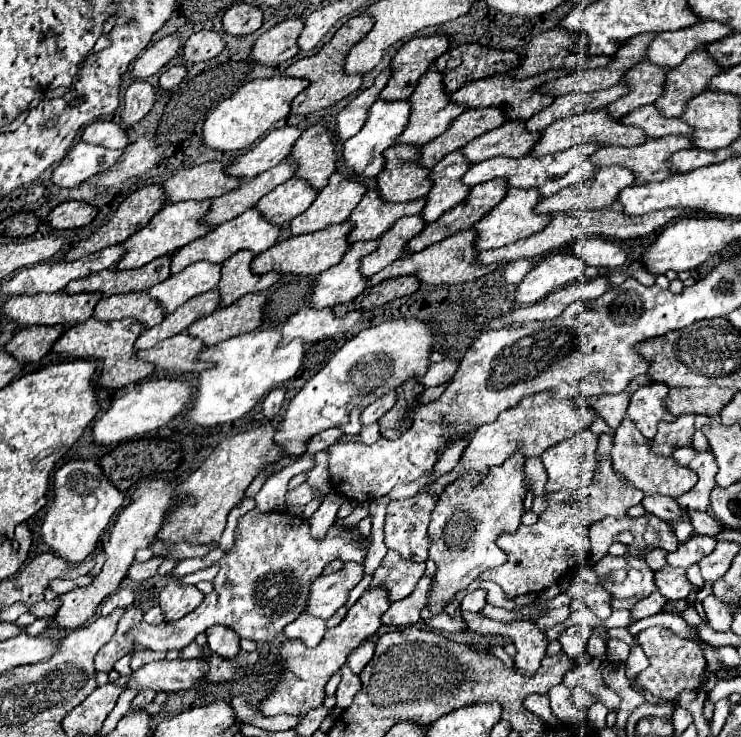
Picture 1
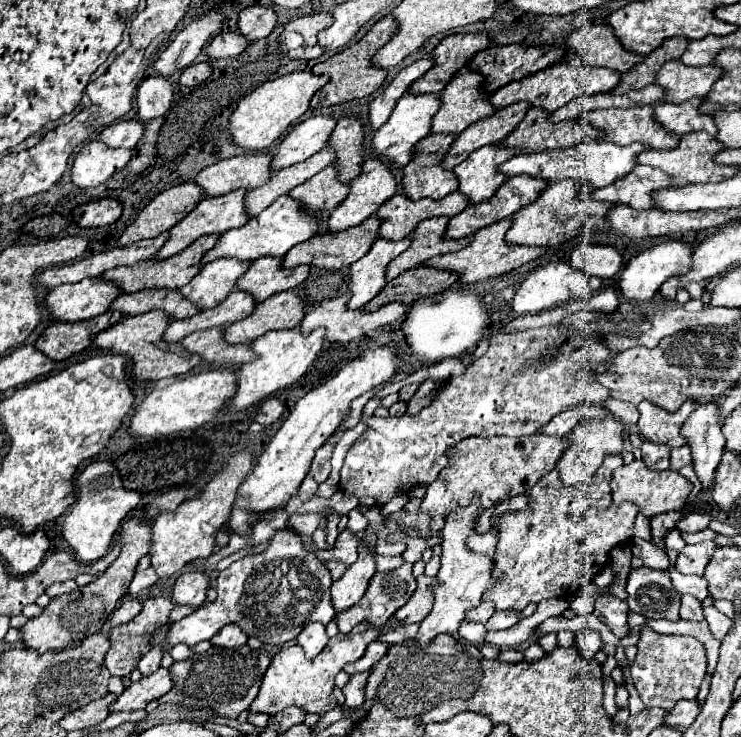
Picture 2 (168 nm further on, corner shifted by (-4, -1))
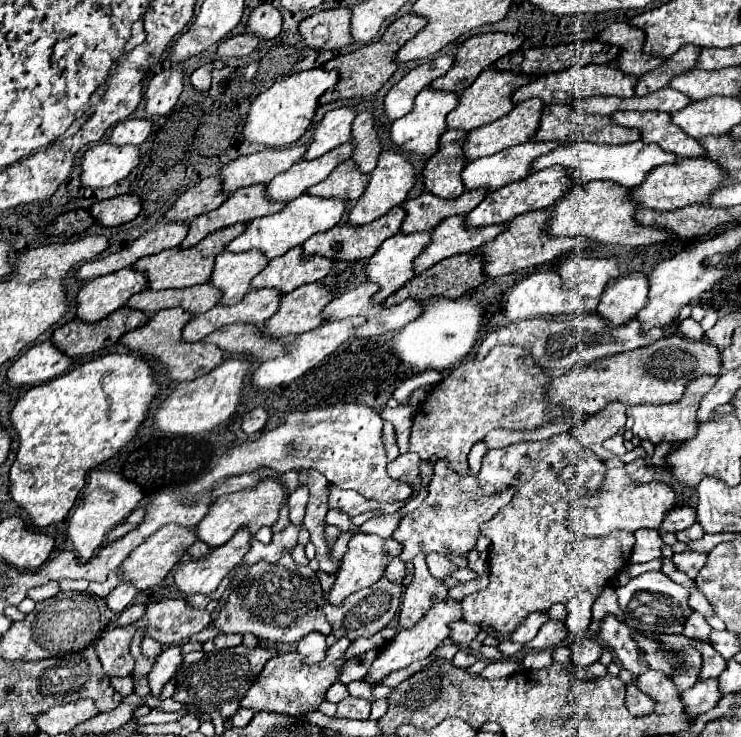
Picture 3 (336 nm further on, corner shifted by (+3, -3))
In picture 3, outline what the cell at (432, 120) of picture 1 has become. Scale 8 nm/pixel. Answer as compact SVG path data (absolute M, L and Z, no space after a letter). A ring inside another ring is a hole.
M494 69L482 71L482 75L478 75L478 79L460 95L458 107L446 117L448 119L448 129L464 129L464 131L470 131L470 129L488 125L488 123L504 117L506 113L510 113L514 109L514 103L512 103L514 91L520 89L522 85L530 83L536 77L538 75L520 75L520 73L494 71Z

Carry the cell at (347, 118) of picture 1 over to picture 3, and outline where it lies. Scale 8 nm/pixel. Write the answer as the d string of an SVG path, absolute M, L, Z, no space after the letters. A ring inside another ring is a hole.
M436 57L432 61L426 61L422 63L420 67L412 69L400 83L396 83L386 99L384 99L384 109L386 109L386 115L390 119L400 119L404 117L406 113L412 111L414 107L414 99L416 95L428 87L432 81L436 81L438 77L446 75L448 69L454 65L454 57Z

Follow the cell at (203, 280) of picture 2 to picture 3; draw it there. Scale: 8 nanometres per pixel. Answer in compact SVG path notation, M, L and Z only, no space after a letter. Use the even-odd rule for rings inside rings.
M224 251L218 255L214 273L210 283L222 289L222 299L220 305L234 305L242 301L242 297L250 291L250 281L268 265L268 257L258 251L242 251L242 253L232 253Z

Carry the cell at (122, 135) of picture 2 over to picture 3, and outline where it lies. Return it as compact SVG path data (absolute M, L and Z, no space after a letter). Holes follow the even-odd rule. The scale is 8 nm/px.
M126 119L112 129L110 141L114 145L140 145L146 141L150 133L152 133L150 119Z

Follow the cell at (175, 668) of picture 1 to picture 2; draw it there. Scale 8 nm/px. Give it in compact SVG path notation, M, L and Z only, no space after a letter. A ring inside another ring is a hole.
M159 667L149 677L141 677L133 681L111 705L111 711L131 711L131 709L145 709L145 705L153 699L159 699L173 687L173 675L169 669Z

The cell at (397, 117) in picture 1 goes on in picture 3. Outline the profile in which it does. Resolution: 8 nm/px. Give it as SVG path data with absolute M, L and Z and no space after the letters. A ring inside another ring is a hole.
M428 87L428 89L422 91L422 93L418 95L418 99L414 101L414 111L410 111L410 115L404 115L402 119L396 119L396 121L392 123L390 137L392 137L394 145L402 147L404 151L420 153L420 155L424 155L424 157L434 155L434 153L438 151L442 133L448 129L448 127L446 127L446 115L448 115L456 105L458 105L458 95L456 95L456 93Z

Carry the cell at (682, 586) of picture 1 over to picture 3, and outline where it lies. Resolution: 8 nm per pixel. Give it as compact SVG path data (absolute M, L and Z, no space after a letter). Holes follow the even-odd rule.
M694 611L694 615L690 615L690 619L686 621L684 635L688 639L696 639L696 641L708 643L710 641L710 633L712 633L712 627L706 623L706 619L698 611Z

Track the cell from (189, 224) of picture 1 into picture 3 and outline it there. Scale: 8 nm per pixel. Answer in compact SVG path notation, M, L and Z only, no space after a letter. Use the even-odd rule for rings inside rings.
M264 183L238 189L230 195L230 199L222 207L194 219L190 223L188 235L180 247L188 249L188 247L196 245L198 241L202 241L206 235L210 235L218 229L224 229L228 225L244 223L244 221L252 221L252 219L258 219L264 215L278 213L280 209L284 209L284 205L286 205L284 201L272 201L266 195Z

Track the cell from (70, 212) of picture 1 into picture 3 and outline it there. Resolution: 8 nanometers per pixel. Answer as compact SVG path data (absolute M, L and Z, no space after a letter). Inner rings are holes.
M120 195L114 199L100 201L92 207L92 217L102 227L116 227L132 221L142 211L142 201L138 195Z

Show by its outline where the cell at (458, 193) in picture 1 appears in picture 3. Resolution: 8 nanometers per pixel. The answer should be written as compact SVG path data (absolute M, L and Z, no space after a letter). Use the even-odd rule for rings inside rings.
M528 141L518 147L508 147L506 151L500 151L498 155L470 161L466 169L462 171L462 181L466 185L466 191L478 189L478 187L486 187L494 191L512 181L526 179L532 173L534 159L538 159L544 153L554 151L560 145L564 143Z

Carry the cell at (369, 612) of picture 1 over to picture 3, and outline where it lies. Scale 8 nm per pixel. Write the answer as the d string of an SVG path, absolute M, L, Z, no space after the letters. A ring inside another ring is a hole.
M338 639L336 645L328 649L328 655L318 665L302 665L298 653L282 653L274 659L270 659L262 673L256 677L244 699L240 701L240 707L252 709L252 711L270 711L270 713L288 713L288 715L304 715L308 711L316 711L318 705L324 701L324 695L332 683L336 683L338 671L342 667L342 655L348 649L348 639Z

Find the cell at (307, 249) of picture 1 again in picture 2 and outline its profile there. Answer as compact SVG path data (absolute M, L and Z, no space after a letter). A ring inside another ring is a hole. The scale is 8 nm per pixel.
M371 215L363 223L355 225L353 229L347 229L347 231L341 231L341 233L315 235L315 237L303 241L301 245L295 245L293 249L289 249L289 253L283 257L281 267L289 269L289 267L297 267L297 265L309 265L309 267L321 267L321 269L337 271L337 269L347 267L353 261L361 259L371 249L373 241L377 239L377 229L379 229L379 221L377 221L375 215Z

